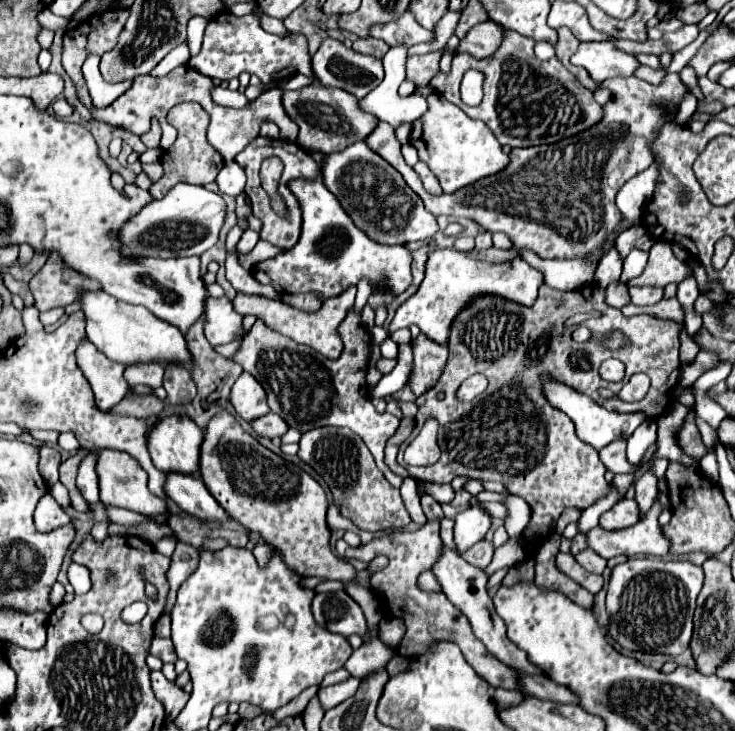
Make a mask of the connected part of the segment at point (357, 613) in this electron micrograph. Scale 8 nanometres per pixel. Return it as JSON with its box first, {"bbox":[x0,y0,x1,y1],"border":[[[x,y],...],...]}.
{"bbox":[313,590,369,642],"border":[[[345,590],[315,594],[313,618],[321,628],[327,628],[329,632],[339,632],[341,636],[361,634],[365,642],[369,640],[365,616],[359,604],[349,594],[345,594]]]}

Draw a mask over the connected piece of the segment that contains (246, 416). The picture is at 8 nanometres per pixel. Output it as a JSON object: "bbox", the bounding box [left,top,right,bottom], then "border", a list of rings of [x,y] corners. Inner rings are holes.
{"bbox":[231,372,269,422],"border":[[[243,372],[237,378],[237,382],[233,384],[231,404],[233,404],[233,408],[237,410],[237,414],[245,422],[251,422],[255,418],[261,418],[261,416],[265,416],[269,412],[265,390],[247,372]]]}

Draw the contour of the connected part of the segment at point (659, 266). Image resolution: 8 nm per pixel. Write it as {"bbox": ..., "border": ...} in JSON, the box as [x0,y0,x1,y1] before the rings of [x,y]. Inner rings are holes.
{"bbox":[629,242,691,286],"border":[[[655,242],[651,246],[651,256],[643,274],[631,280],[629,286],[667,286],[671,282],[679,284],[687,276],[691,276],[691,268],[683,260],[675,258],[669,244]]]}

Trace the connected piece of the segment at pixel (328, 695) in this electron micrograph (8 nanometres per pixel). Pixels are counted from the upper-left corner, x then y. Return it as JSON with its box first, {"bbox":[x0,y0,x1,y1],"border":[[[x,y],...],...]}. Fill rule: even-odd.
{"bbox":[319,676,359,710],"border":[[[349,676],[345,682],[339,682],[339,684],[319,688],[321,706],[325,710],[329,710],[329,708],[345,702],[349,696],[353,696],[353,692],[357,692],[357,688],[359,688],[359,678],[355,678],[355,676]]]}

